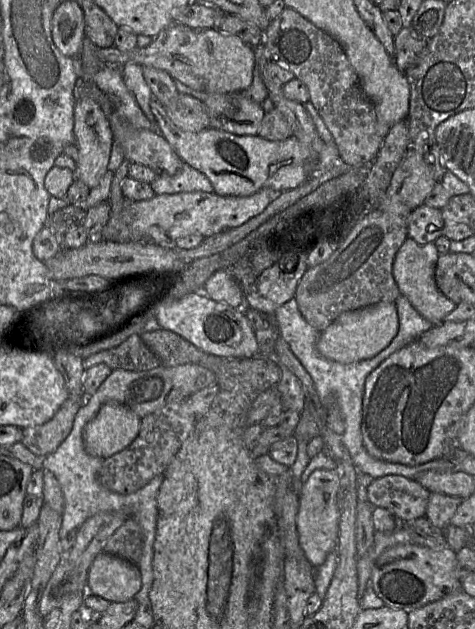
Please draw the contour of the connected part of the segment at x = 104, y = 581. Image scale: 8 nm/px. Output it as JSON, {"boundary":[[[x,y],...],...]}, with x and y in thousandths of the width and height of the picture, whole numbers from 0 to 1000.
{"boundary":[[[221,878],[200,884],[183,908],[185,944],[229,957],[267,957],[297,932],[297,911],[284,897]]]}

